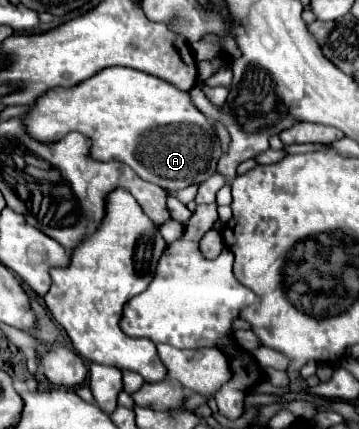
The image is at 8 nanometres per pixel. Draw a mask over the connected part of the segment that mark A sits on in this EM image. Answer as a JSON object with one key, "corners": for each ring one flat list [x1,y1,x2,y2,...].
{"corners":[[112,66,96,72,96,76,82,80,72,88,50,88,30,110,22,116,22,124,30,138,54,144,70,132,80,132,90,138,90,158,98,162,118,160,128,164,142,180,152,182,170,192,182,190,190,184,202,184,216,172,216,162,222,156,218,136,212,128,212,122,192,104,190,94,174,88,172,84,150,76,146,72,130,70,124,66]]}

